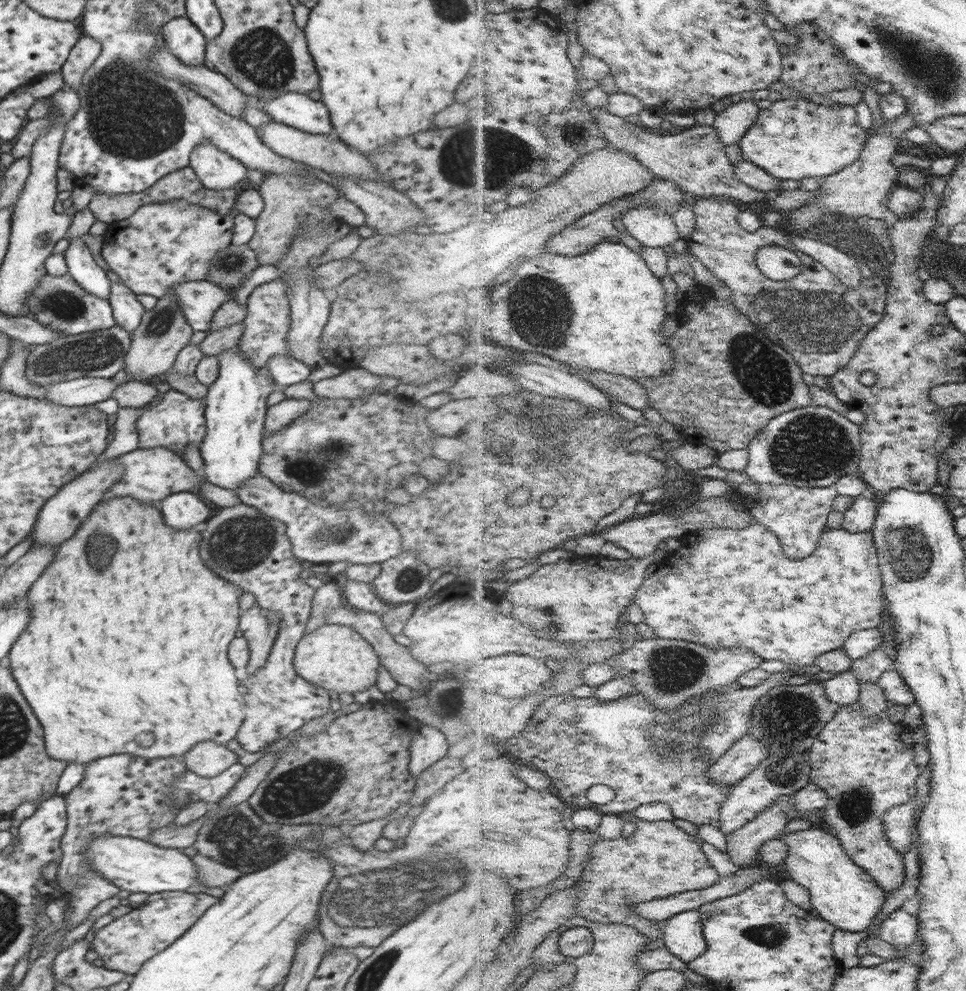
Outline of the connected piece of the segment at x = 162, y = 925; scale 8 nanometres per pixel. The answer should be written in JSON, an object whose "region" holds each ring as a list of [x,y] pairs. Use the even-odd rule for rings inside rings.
{"region":[[[168,891],[151,894],[142,905],[133,908],[129,914],[102,927],[96,933],[90,950],[97,952],[105,969],[136,974],[144,962],[168,948],[218,901],[218,897],[206,893]]]}

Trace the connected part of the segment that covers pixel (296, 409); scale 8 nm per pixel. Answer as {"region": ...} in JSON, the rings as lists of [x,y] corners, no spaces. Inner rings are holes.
{"region":[[[286,398],[276,405],[268,407],[265,414],[264,435],[282,430],[293,420],[307,413],[314,405],[315,402],[305,398],[292,400]]]}

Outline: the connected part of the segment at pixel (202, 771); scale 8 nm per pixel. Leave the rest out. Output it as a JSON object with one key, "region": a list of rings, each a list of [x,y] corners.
{"region":[[[212,740],[199,742],[182,756],[186,769],[203,778],[214,778],[222,774],[238,763],[238,758],[238,754],[230,751],[226,745]]]}

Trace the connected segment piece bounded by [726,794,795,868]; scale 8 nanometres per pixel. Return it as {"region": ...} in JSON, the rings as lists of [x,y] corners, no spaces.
{"region":[[[795,794],[781,796],[768,810],[732,834],[726,834],[728,852],[733,861],[743,868],[761,862],[762,847],[770,840],[778,839],[788,828],[788,812],[794,809]]]}

